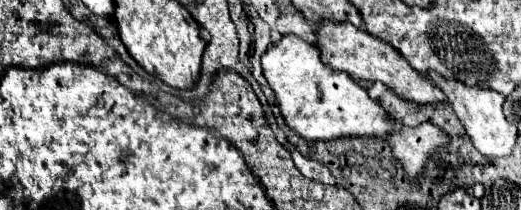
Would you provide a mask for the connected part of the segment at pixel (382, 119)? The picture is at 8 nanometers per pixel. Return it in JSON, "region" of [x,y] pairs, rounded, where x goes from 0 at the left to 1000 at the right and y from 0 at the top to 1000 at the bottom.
{"region":[[[541,171],[541,190],[534,200],[534,210],[526,210],[526,219],[518,219],[514,238],[511,238],[511,257],[507,257],[507,276],[503,276],[503,324],[507,324],[507,371],[514,381],[514,400],[518,400],[518,419],[522,419],[522,438],[526,438],[526,467],[530,467],[530,495],[534,495],[534,514],[537,514],[537,543],[541,543],[541,562],[545,562],[545,581],[549,581],[549,600],[557,610],[557,619],[564,619],[564,629],[572,629],[583,667],[645,667],[645,657],[664,657],[668,638],[699,638],[699,657],[706,657],[702,638],[714,638],[714,657],[718,667],[729,667],[729,676],[741,676],[745,695],[749,695],[749,724],[756,733],[756,762],[760,771],[768,771],[772,781],[772,810],[775,810],[775,829],[783,838],[783,848],[802,848],[802,838],[810,838],[814,819],[818,819],[818,771],[825,771],[825,762],[833,762],[848,714],[856,714],[860,705],[860,686],[864,686],[864,648],[845,610],[845,600],[837,600],[837,590],[829,590],[829,581],[810,581],[806,600],[779,600],[779,590],[768,590],[768,581],[760,581],[756,562],[749,562],[749,543],[741,543],[741,524],[733,514],[733,495],[726,486],[726,476],[714,476],[710,457],[706,457],[706,438],[702,438],[702,419],[695,419],[695,410],[687,410],[668,352],[656,352],[656,343],[637,343],[630,314],[622,314],[618,295],[614,295],[614,248],[610,248],[610,229],[607,219],[599,219],[599,210],[587,210],[583,190],[572,190],[572,171]]]}

